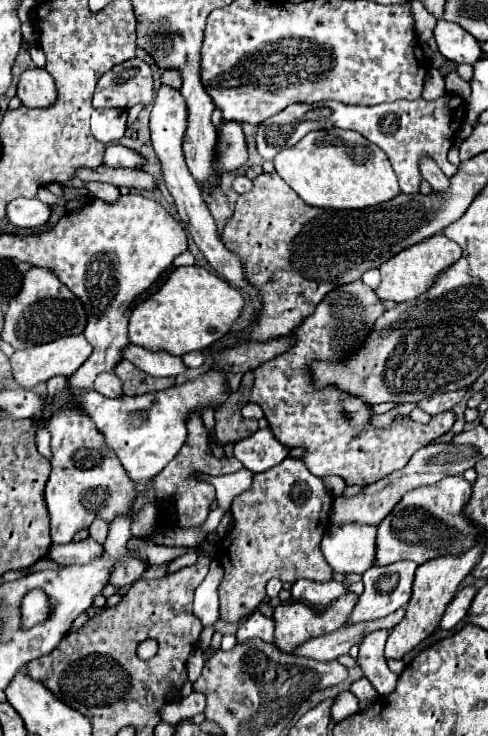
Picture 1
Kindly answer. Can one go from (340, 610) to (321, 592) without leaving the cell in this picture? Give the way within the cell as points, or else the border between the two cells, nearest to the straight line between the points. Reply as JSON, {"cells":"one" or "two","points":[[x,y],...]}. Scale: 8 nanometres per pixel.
{"cells":"two","points":[[293,601],[309,604],[315,611],[321,612],[328,608],[328,606],[331,606],[347,591]]}

